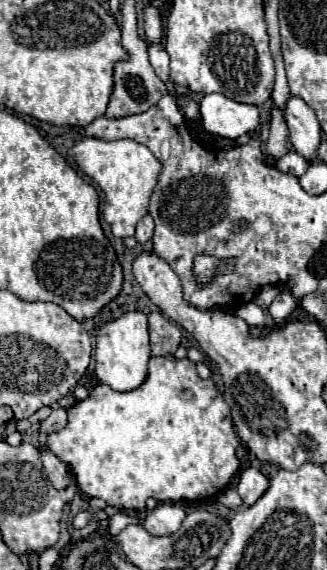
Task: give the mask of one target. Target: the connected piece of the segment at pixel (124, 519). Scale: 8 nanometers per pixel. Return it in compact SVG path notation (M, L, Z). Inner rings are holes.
M113 514L109 518L109 532L119 534L125 526L129 524L139 524L139 516L127 516L127 514Z

